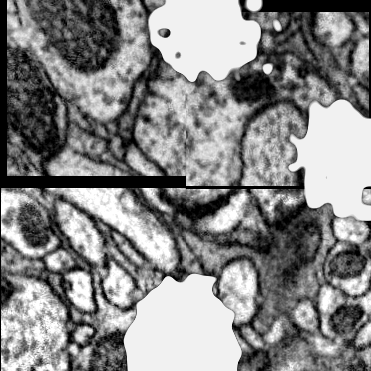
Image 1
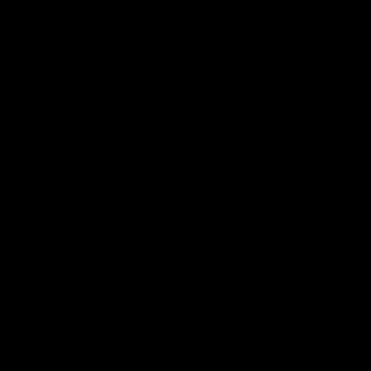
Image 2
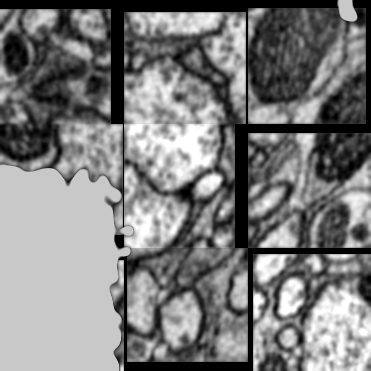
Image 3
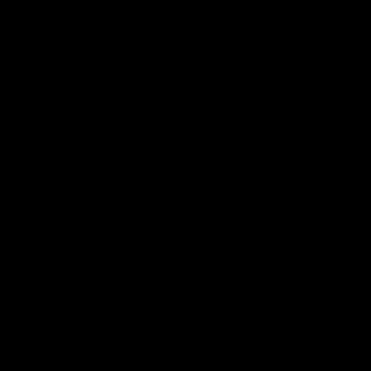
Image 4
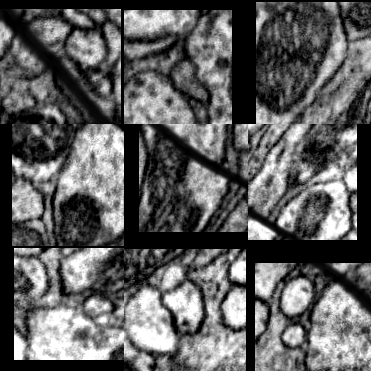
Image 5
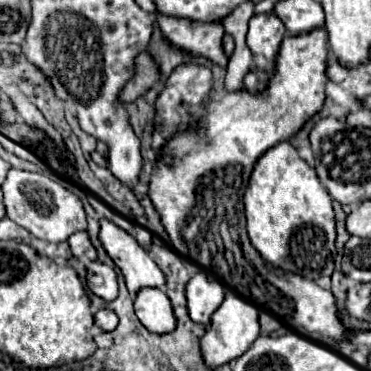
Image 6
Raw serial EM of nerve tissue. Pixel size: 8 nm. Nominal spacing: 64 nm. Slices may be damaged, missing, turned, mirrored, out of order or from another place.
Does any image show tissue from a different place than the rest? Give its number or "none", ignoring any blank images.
none

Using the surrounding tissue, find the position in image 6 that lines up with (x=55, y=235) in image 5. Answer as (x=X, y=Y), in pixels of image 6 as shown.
(x=327, y=255)

